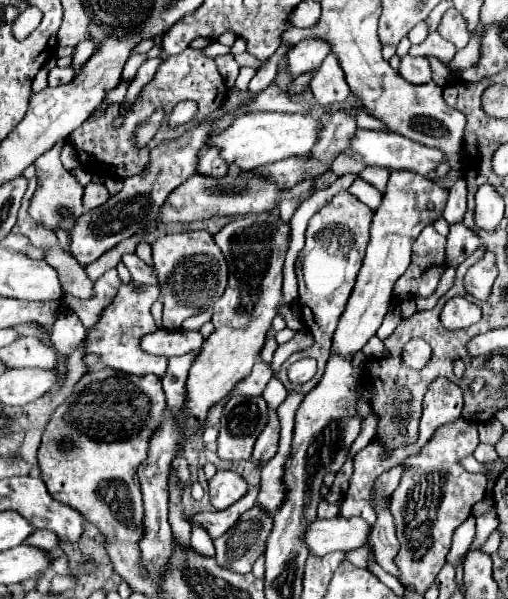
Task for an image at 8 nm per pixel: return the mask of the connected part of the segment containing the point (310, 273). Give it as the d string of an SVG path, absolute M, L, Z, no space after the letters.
M342 191L328 205L324 205L312 219L308 221L306 229L306 245L298 253L296 259L296 277L298 277L298 303L302 305L302 319L306 329L312 333L314 343L308 349L292 353L282 367L276 371L276 377L282 383L288 383L286 367L302 357L314 357L318 361L318 373L308 383L296 387L298 393L308 393L320 381L324 373L324 365L328 361L328 349L332 343L332 333L336 329L336 321L342 315L346 301L354 289L356 275L362 267L364 251L368 245L368 229L372 223L372 209L358 201L354 195Z

